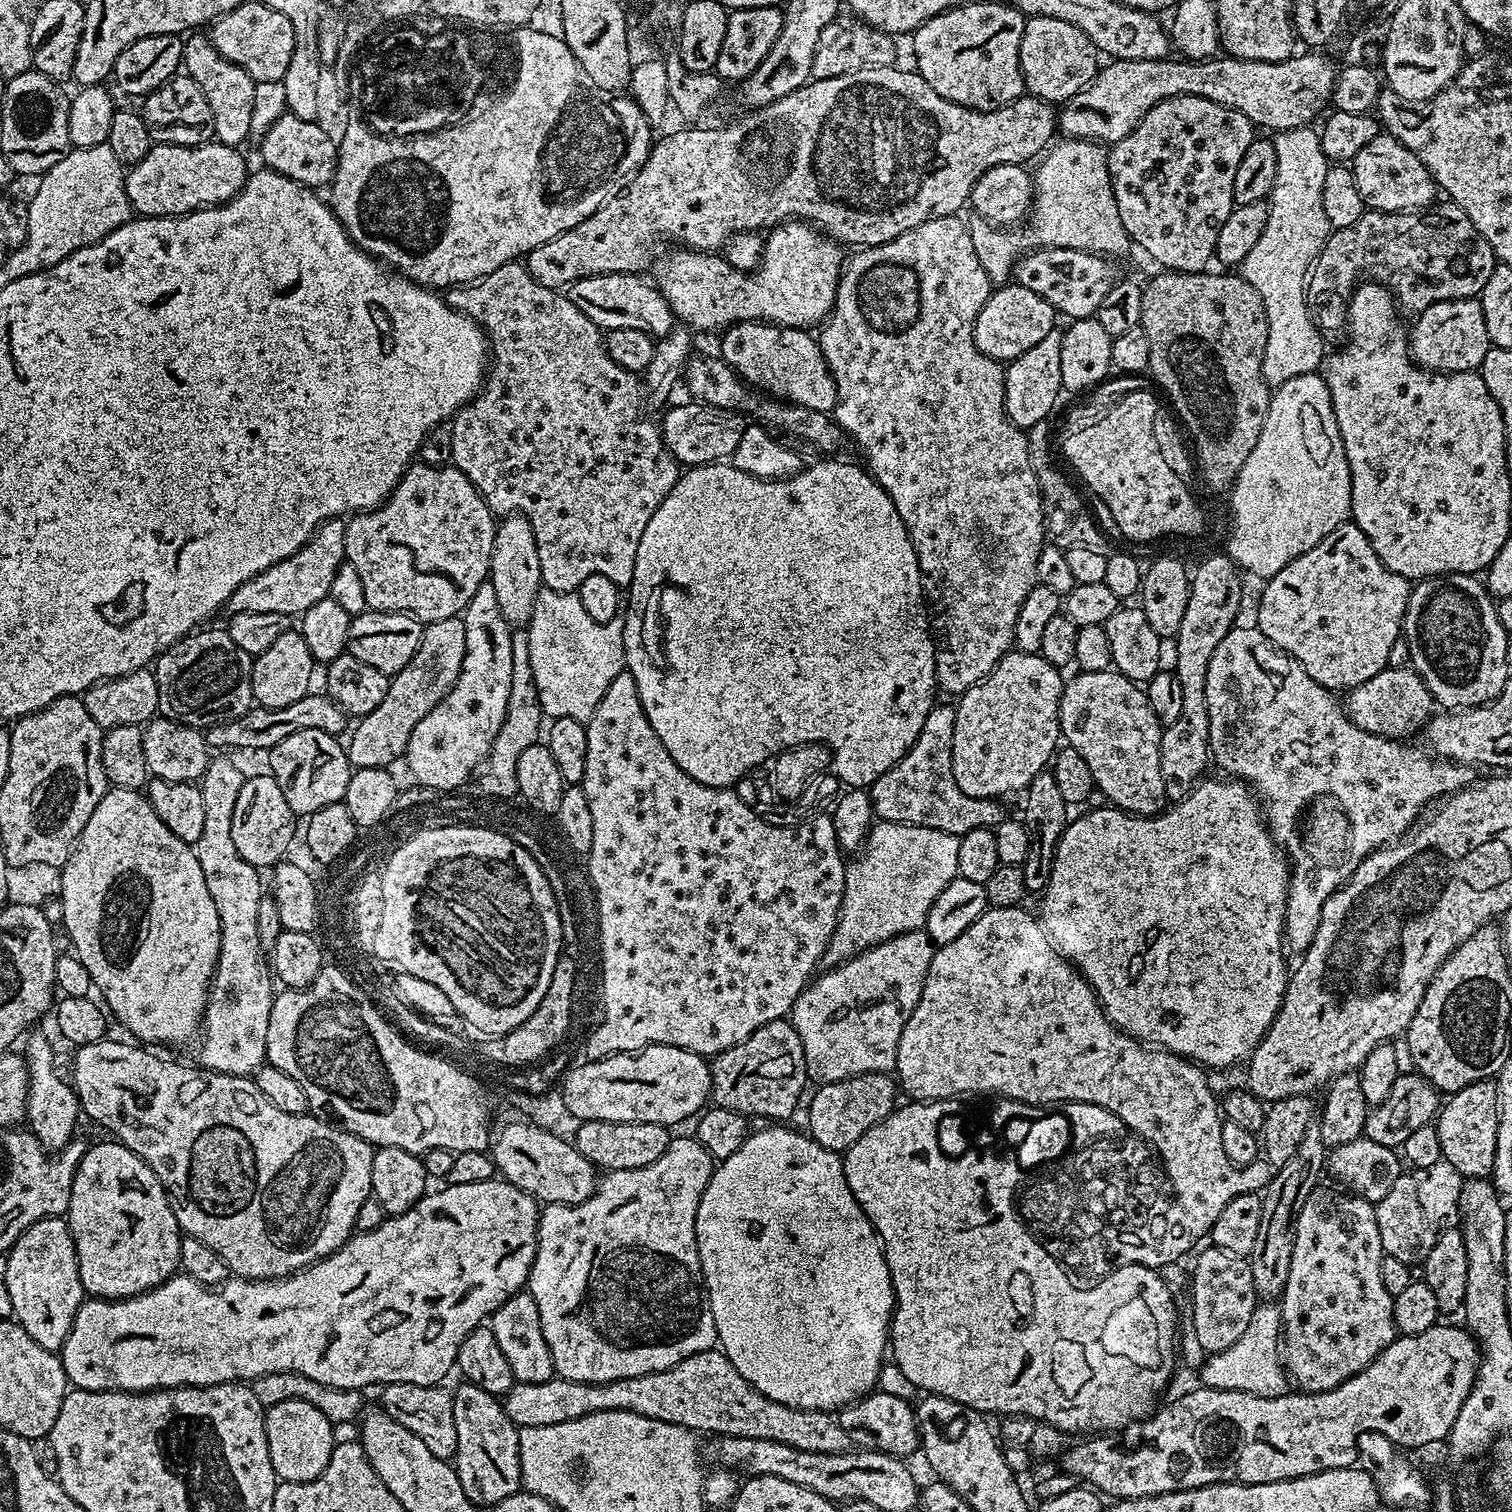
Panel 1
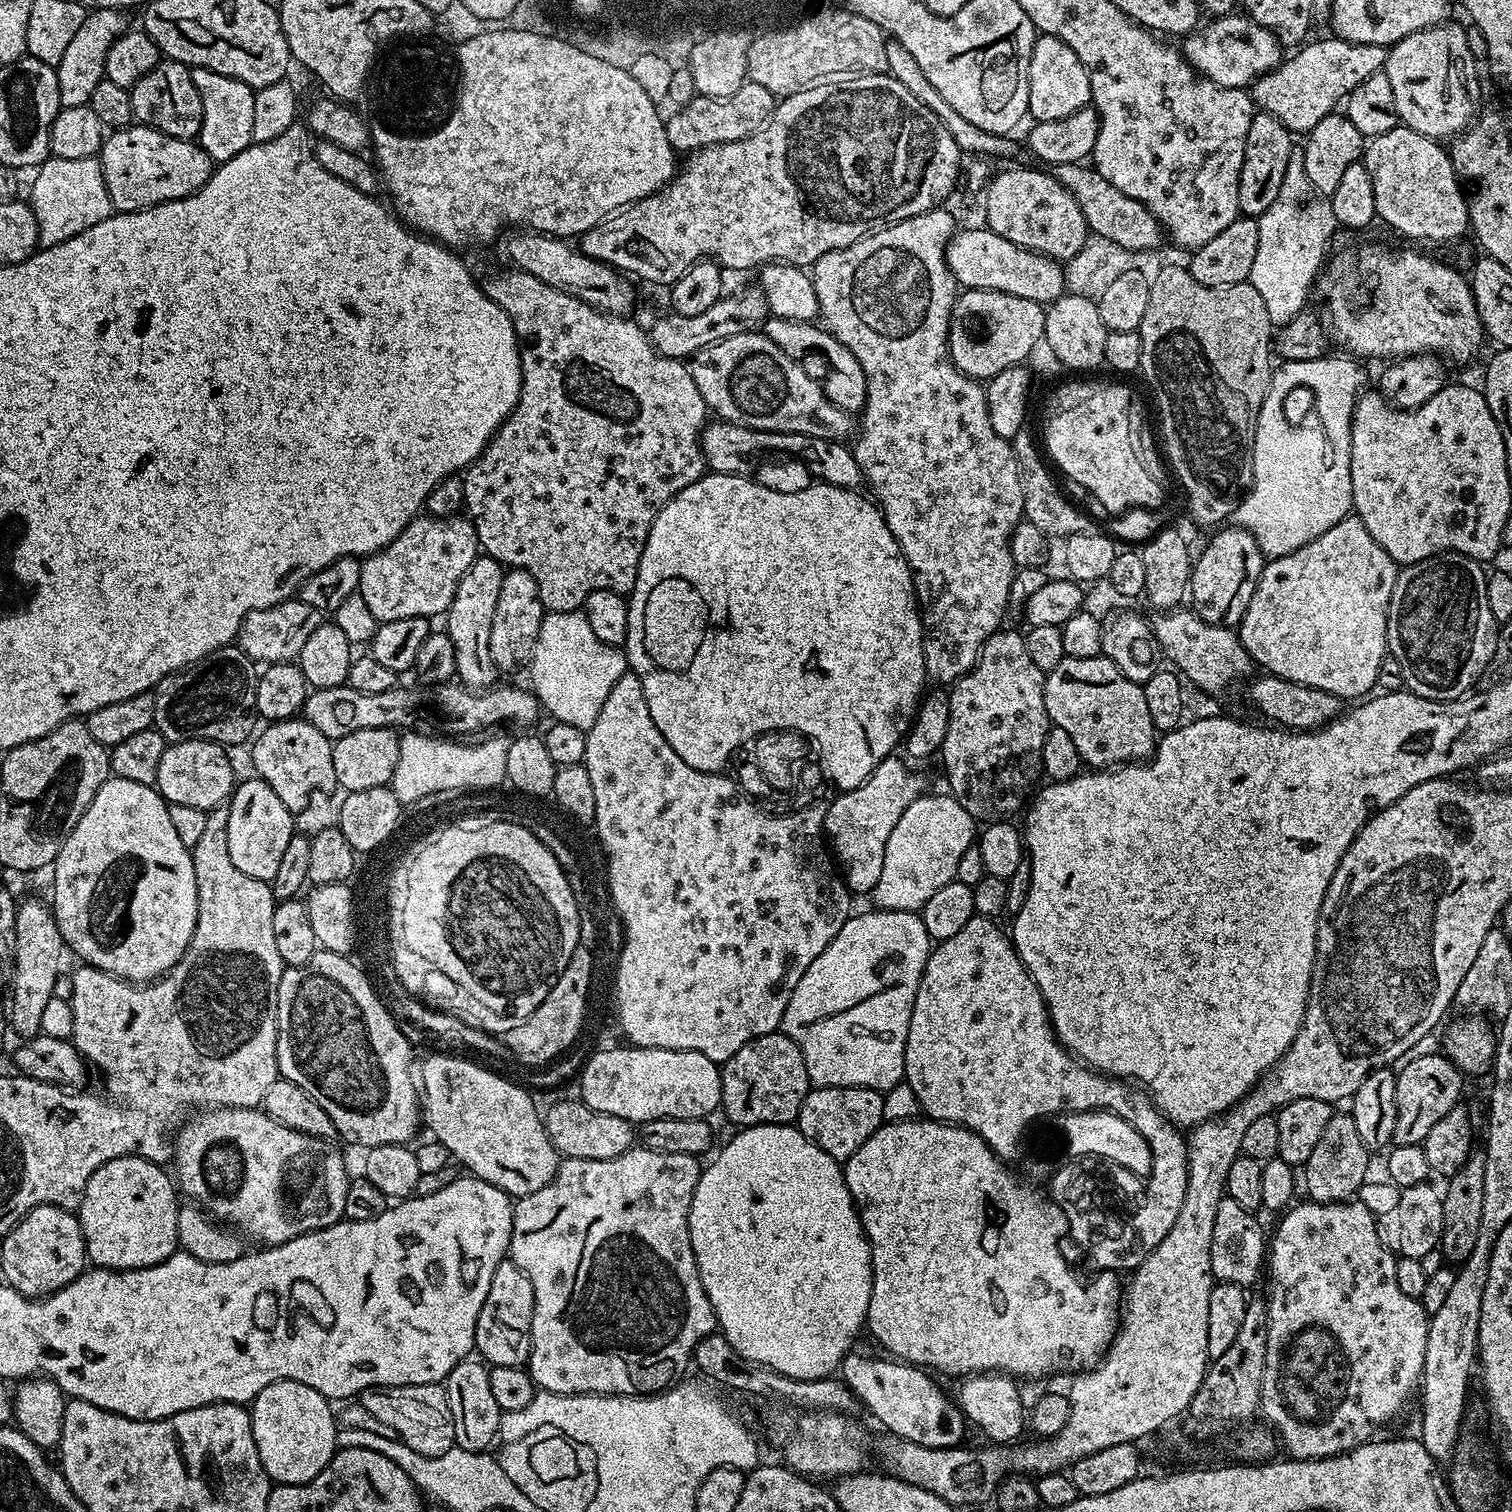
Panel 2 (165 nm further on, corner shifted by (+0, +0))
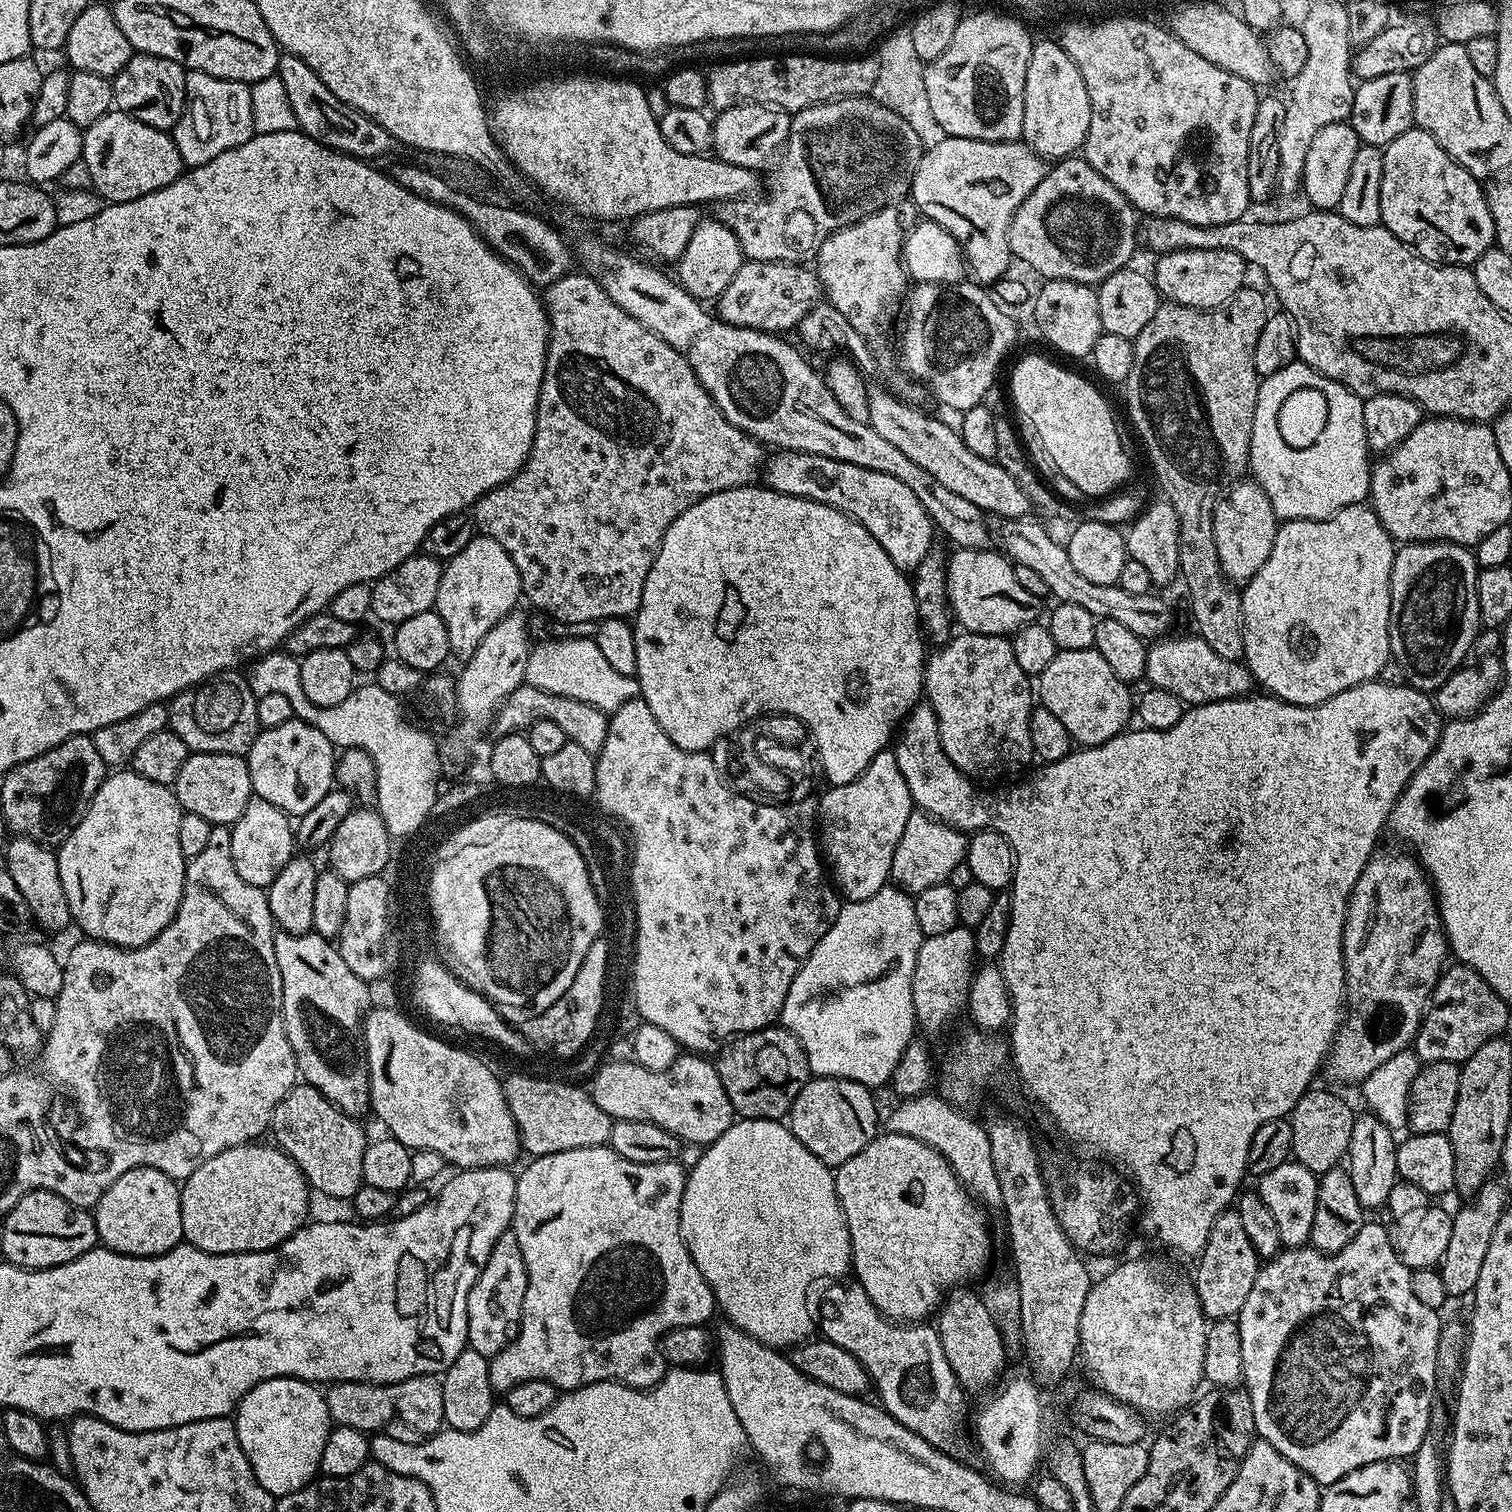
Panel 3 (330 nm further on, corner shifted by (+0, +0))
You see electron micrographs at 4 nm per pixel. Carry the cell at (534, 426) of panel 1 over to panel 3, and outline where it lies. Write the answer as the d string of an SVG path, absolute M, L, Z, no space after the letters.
M573 270L567 276L558 278L553 284L547 285L543 289L542 299L544 308L548 311L548 330L550 339L548 342L548 353L546 354L546 366L544 367L544 377L542 378L542 390L538 398L538 406L536 407L536 425L534 426L534 442L530 446L530 454L526 458L526 462L518 470L518 474L514 474L514 478L510 478L502 486L498 486L494 490L490 490L480 501L474 506L474 524L478 529L479 535L494 538L494 542L498 542L498 546L502 546L502 550L506 550L506 554L510 554L510 559L514 561L514 566L518 566L518 574L520 575L520 591L525 601L529 600L536 608L541 608L544 612L549 612L552 616L557 616L560 620L565 620L568 624L588 624L599 622L606 618L635 617L636 612L640 609L642 602L642 586L646 586L646 574L650 574L650 566L656 561L656 555L660 549L662 538L666 534L666 530L670 526L670 522L674 522L674 518L678 518L678 514L682 514L682 510L686 510L690 506L694 506L694 502L698 502L702 498L706 498L710 494L714 494L718 490L730 490L731 488L742 488L753 483L752 480L761 475L762 465L766 459L765 449L760 441L747 436L738 426L734 426L728 421L724 415L718 410L718 406L713 402L712 395L702 386L702 382L698 382L698 378L694 374L694 370L690 366L690 362L685 358L683 352L674 350L674 346L670 346L670 342L666 342L662 338L658 338L658 334L654 334L650 330L646 330L646 326L642 326L642 322L638 322L634 318L630 318L626 314L626 310L622 310L622 306L618 306L611 298L610 294L606 294L606 290L596 281L594 276L585 274L580 270Z

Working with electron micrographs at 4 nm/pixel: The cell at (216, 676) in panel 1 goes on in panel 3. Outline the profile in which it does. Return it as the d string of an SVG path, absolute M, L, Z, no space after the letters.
M236 670L219 672L172 697L168 704L168 728L186 742L189 753L217 752L244 756L256 735L262 731L258 722L257 699L250 690L247 675Z

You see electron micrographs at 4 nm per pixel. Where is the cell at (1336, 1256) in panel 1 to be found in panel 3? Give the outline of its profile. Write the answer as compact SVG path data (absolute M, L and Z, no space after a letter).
M1365 1222L1358 1230L1358 1234L1354 1234L1354 1238L1346 1242L1346 1246L1342 1246L1342 1250L1338 1250L1332 1256L1319 1252L1311 1246L1284 1248L1261 1267L1254 1278L1254 1286L1250 1286L1250 1294L1242 1306L1238 1323L1242 1334L1242 1362L1244 1363L1242 1384L1254 1410L1257 1437L1270 1442L1270 1446L1274 1446L1278 1454L1290 1458L1294 1466L1310 1474L1310 1478L1314 1478L1321 1486L1338 1482L1338 1478L1350 1474L1350 1470L1358 1470L1370 1462L1403 1461L1405 1458L1411 1458L1416 1455L1418 1446L1422 1446L1426 1438L1432 1423L1434 1411L1432 1403L1436 1400L1438 1334L1442 1316L1437 1309L1422 1306L1422 1302L1418 1302L1418 1297L1410 1286L1411 1277L1412 1269L1404 1265L1398 1258L1394 1246L1388 1241L1388 1228L1385 1225Z

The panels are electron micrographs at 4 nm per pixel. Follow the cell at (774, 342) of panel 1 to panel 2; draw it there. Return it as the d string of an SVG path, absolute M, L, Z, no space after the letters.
M777 316L764 321L762 331L765 336L778 346L790 357L791 360L803 361L804 356L811 352L817 352L832 369L825 376L822 376L822 387L826 398L830 402L837 404L845 414L859 414L864 411L866 402L866 374L862 374L862 366L858 363L858 358L838 342L838 338L831 336L827 328L816 322L805 322L802 320L783 320Z

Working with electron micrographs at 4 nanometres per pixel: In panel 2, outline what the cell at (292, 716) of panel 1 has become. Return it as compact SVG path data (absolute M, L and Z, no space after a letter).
M445 682L435 686L420 686L424 688L403 688L397 686L390 690L382 690L382 694L362 694L362 690L354 690L346 684L330 686L329 688L313 688L304 700L302 709L303 719L314 726L333 742L346 738L346 734L358 734L358 730L378 730L379 728L390 728L393 730L419 730L425 734L433 731L432 723L437 720L440 723L439 731L452 738L468 738L471 732L480 732L491 724L513 724L516 730L528 730L539 716L542 716L540 700L535 692L527 687L515 688L512 684L497 683L491 688L476 690L459 683Z

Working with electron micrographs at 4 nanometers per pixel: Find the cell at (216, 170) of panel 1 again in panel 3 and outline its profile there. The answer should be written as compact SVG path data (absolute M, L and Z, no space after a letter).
M107 112L98 118L98 122L83 129L83 133L82 164L88 167L88 176L93 184L91 187L105 201L121 204L142 198L142 194L170 186L170 182L186 171L182 154L178 154L178 146L165 129L146 126L146 122L138 122L138 118L125 112Z

